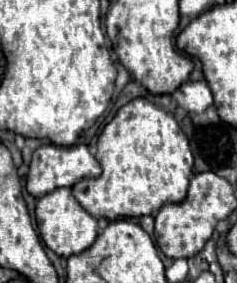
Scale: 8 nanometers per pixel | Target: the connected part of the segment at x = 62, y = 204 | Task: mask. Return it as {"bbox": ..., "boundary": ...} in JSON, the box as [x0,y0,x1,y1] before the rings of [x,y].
{"bbox":[36,188,98,256],"boundary":[[[56,188],[54,192],[42,196],[36,204],[36,222],[38,222],[38,232],[44,240],[44,244],[56,252],[58,256],[72,256],[82,250],[86,250],[98,236],[98,224],[96,218],[90,216],[72,196],[70,188]]]}

